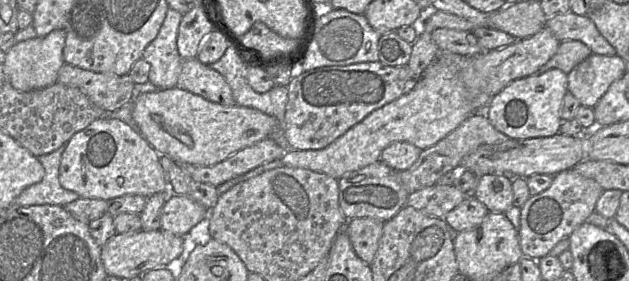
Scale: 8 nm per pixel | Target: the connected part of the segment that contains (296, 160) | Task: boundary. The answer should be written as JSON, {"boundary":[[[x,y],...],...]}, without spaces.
{"boundary":[[[437,56],[425,69],[421,77],[413,82],[398,99],[371,112],[327,147],[320,150],[288,150],[282,156],[281,162],[283,166],[304,168],[340,179],[346,173],[359,170],[379,161],[382,151],[392,143],[408,142],[421,150],[429,148],[455,130],[472,114],[473,111],[466,99],[466,90],[456,65],[439,61]]]}

